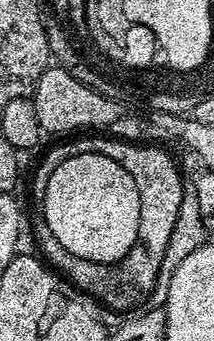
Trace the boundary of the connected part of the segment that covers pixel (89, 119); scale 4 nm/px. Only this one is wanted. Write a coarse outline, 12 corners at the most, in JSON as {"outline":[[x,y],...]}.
{"outline":[[50,65],[31,97],[46,135],[109,128],[118,102]]}

